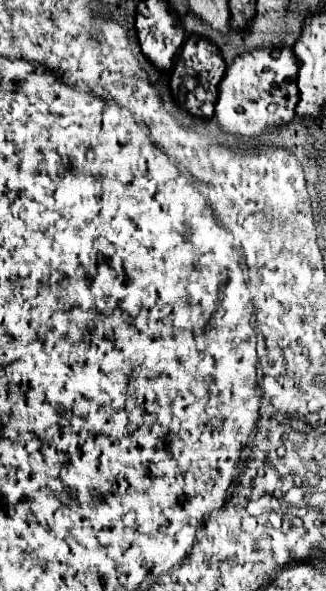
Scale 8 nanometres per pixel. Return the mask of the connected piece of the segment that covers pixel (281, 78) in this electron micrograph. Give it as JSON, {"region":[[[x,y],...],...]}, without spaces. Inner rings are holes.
{"region":[[[258,47],[234,57],[232,65],[226,69],[226,75],[218,83],[218,101],[216,101],[216,119],[226,133],[242,135],[242,137],[256,137],[272,127],[284,127],[294,119],[294,107],[298,103],[298,75],[300,61],[296,59],[292,47]]]}

